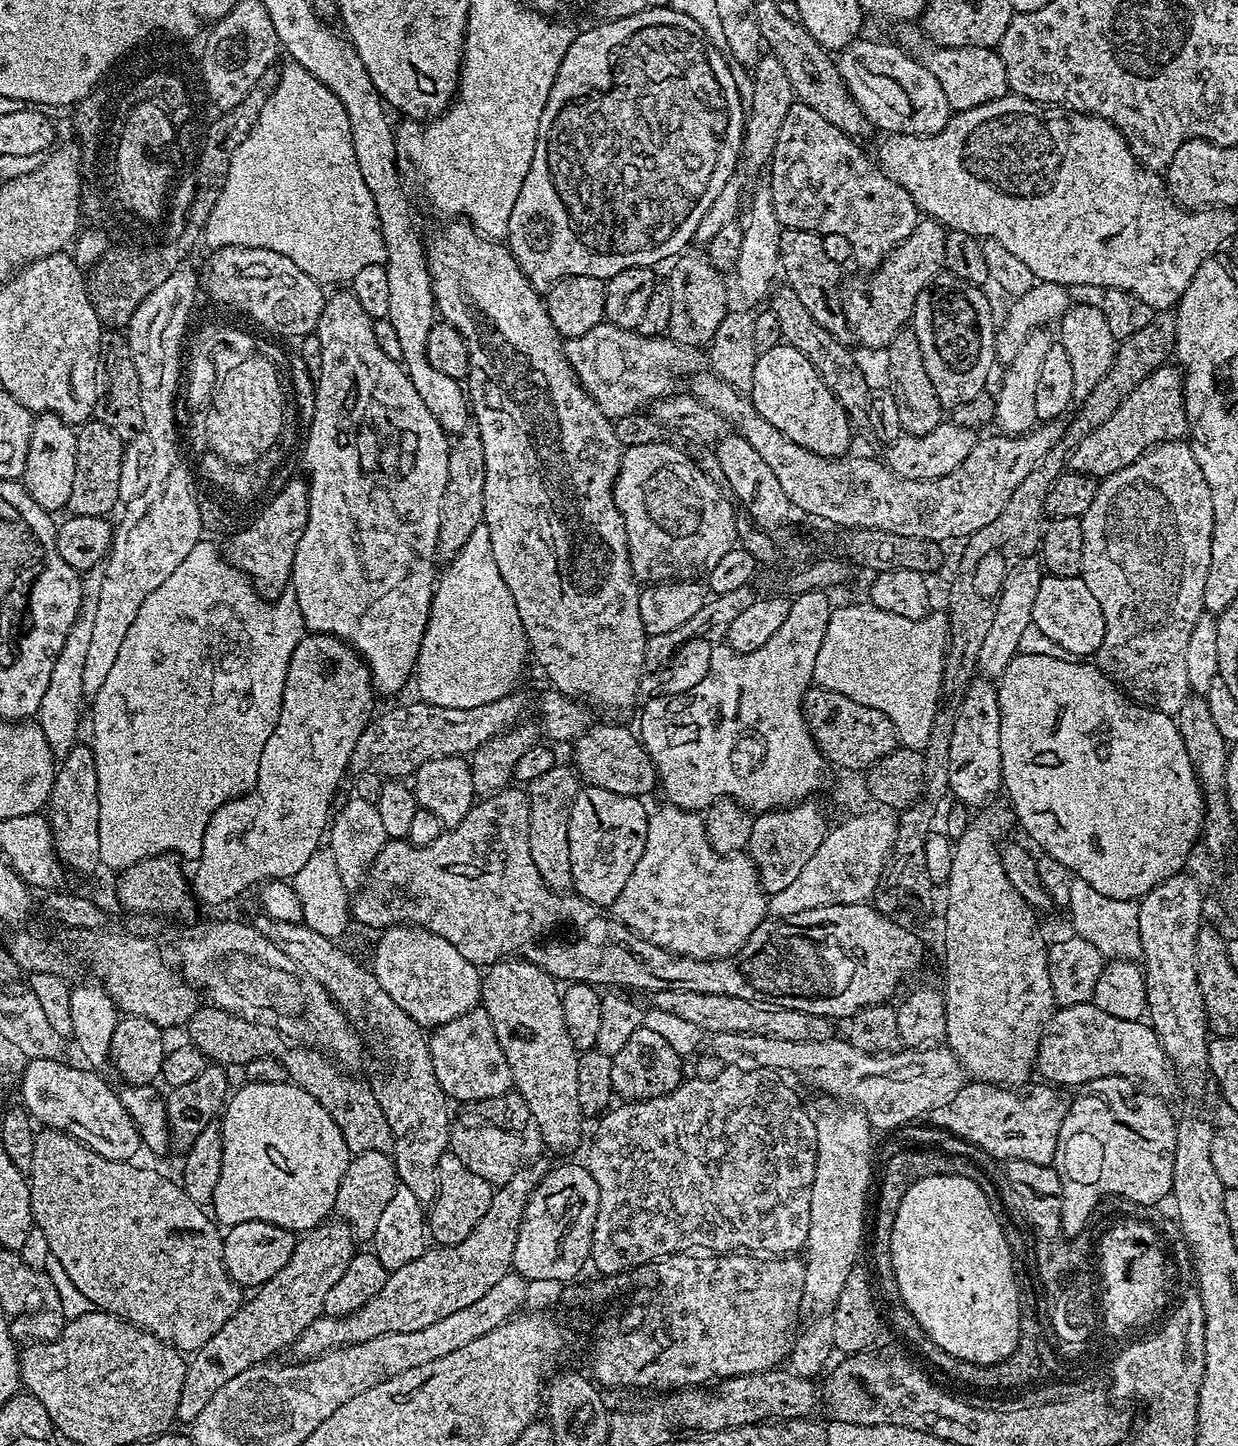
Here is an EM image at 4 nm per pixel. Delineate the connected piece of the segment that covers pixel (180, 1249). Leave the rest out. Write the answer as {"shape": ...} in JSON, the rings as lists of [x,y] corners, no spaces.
{"shape":[[[40,1131],[35,1133],[32,1142],[32,1159],[26,1165],[26,1179],[30,1190],[32,1218],[35,1224],[42,1228],[51,1259],[62,1264],[62,1270],[66,1270],[66,1274],[70,1276],[70,1282],[74,1282],[74,1286],[78,1286],[78,1290],[82,1290],[82,1294],[93,1309],[108,1312],[111,1316],[118,1316],[121,1320],[137,1324],[145,1332],[154,1334],[158,1339],[171,1344],[181,1353],[193,1354],[199,1351],[204,1343],[214,1338],[214,1334],[217,1334],[218,1330],[226,1325],[227,1320],[235,1314],[242,1303],[240,1285],[235,1284],[229,1278],[227,1269],[222,1267],[222,1232],[217,1221],[201,1205],[186,1198],[186,1194],[180,1189],[180,1185],[175,1179],[167,1180],[162,1173],[155,1172],[152,1168],[139,1168],[136,1164],[128,1164],[127,1159],[111,1160],[106,1158],[102,1154],[90,1150],[66,1132]]]}

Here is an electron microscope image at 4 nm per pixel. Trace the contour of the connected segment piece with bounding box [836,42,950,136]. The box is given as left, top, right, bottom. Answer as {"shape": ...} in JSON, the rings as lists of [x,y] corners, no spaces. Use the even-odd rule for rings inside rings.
{"shape":[[[854,42],[839,49],[836,69],[844,79],[848,92],[860,103],[864,115],[878,127],[888,128],[884,130],[889,133],[906,132],[914,136],[933,136],[944,129],[950,115],[948,99],[938,78],[930,74],[930,70],[923,62],[919,66],[912,66],[910,94],[906,84],[896,81],[896,78],[888,74],[882,74],[874,64],[866,62],[860,52],[856,53]]]}

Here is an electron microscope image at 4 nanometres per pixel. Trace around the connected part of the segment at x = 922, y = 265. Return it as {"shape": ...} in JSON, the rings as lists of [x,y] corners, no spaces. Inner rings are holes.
{"shape":[[[931,218],[917,219],[911,233],[904,236],[875,265],[876,273],[868,280],[868,300],[852,292],[843,297],[842,308],[847,327],[868,348],[887,349],[893,333],[905,323],[918,294],[933,279],[932,271],[944,258],[945,225]]]}

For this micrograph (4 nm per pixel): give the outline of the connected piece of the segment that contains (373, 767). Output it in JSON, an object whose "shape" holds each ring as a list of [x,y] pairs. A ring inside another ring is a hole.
{"shape":[[[520,694],[503,696],[498,698],[498,702],[474,706],[470,710],[415,703],[396,708],[385,716],[377,715],[368,723],[352,751],[350,768],[353,773],[372,772],[381,778],[404,778],[402,776],[411,777],[428,760],[439,760],[442,756],[471,757],[495,736],[517,727],[519,720],[516,719],[524,708]]]}

